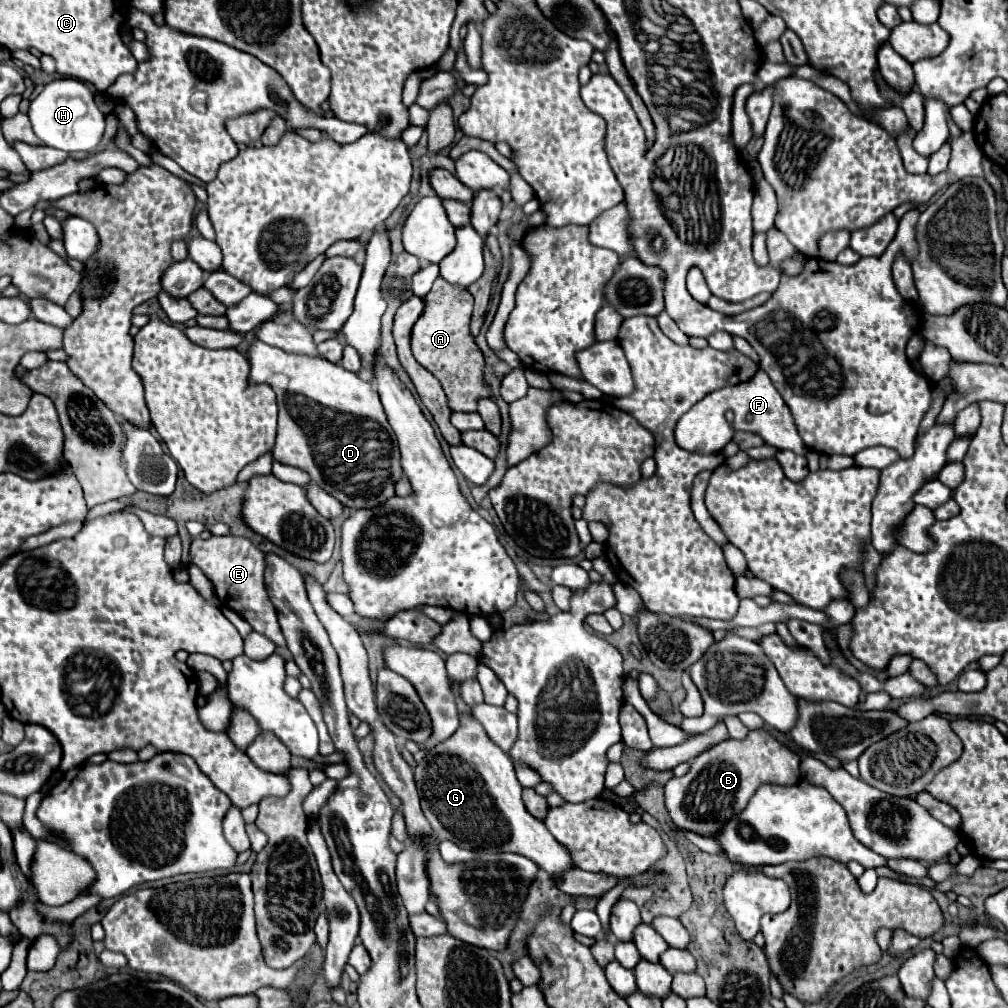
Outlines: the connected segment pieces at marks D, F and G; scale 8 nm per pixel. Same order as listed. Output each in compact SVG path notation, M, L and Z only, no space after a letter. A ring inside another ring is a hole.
M252 341L248 345L250 383L266 383L274 389L278 404L277 433L272 455L278 463L298 467L306 471L312 483L320 485L342 505L352 509L370 509L394 495L394 481L402 477L398 441L392 427L386 421L384 407L372 383L362 381L356 373L346 371L342 365L334 365L320 357L286 353L278 347L266 345L262 341Z
M758 371L754 379L712 391L702 401L698 401L688 413L680 417L674 429L674 439L682 449L698 453L718 453L726 443L732 441L736 431L750 431L764 439L766 445L776 449L790 449L798 455L806 455L806 447L796 431L790 409L774 389L770 377L764 371Z
M460 713L458 731L434 745L416 765L414 775L422 811L436 831L438 841L448 839L474 853L508 851L528 855L528 859L550 875L572 869L566 847L552 837L544 821L534 819L526 811L510 755L488 739L484 727L470 713Z

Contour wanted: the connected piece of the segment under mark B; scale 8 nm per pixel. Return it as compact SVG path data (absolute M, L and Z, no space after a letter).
M756 729L746 739L728 739L698 755L688 773L672 777L664 787L664 805L676 827L704 837L716 835L726 819L740 813L762 783L790 785L800 779L800 757L772 739L766 729Z

